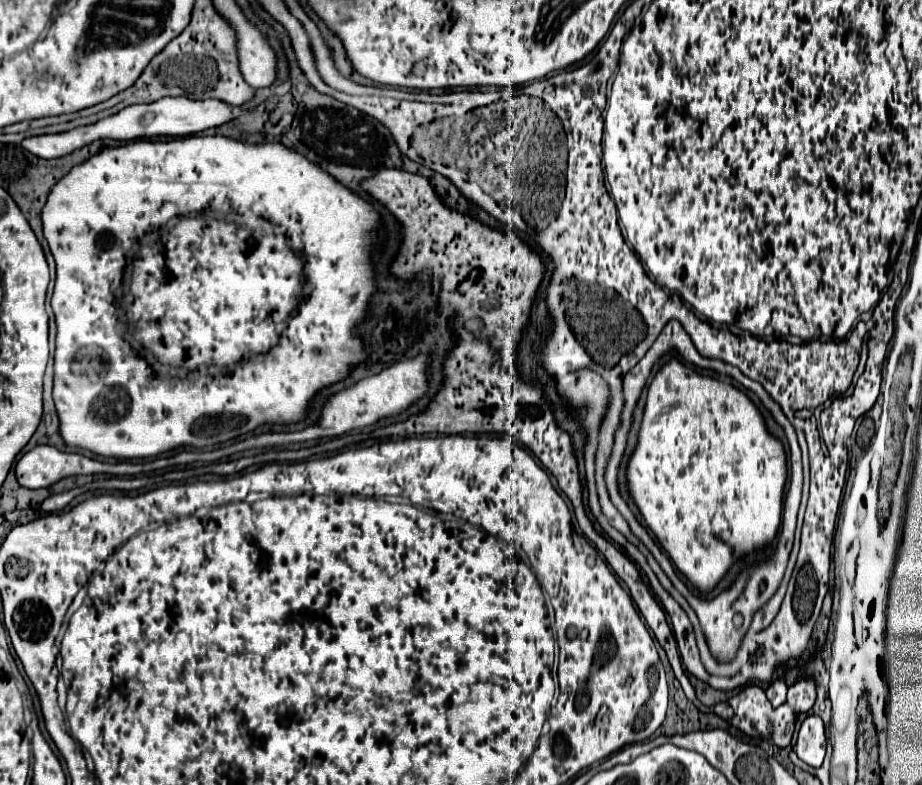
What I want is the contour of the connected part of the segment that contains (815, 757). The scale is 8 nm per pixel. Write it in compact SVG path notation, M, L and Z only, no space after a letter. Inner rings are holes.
M808 715L802 721L794 751L810 767L822 765L826 753L826 735L824 735L824 723L818 715Z

